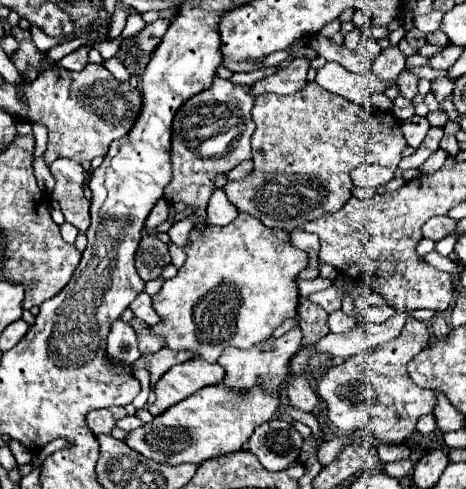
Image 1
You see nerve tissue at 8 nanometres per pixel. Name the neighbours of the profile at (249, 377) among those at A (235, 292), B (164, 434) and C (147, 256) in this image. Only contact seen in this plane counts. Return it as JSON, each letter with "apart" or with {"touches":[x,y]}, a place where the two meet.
{"A":{"touches":[241,348]},"B":{"touches":[249,390]},"C":"apart"}

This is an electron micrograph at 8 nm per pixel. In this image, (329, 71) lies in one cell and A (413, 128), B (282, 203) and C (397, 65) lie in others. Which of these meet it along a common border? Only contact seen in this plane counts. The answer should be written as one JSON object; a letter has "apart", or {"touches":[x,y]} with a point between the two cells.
{"A":"apart","B":{"touches":[338,94]},"C":{"touches":[378,78]}}

